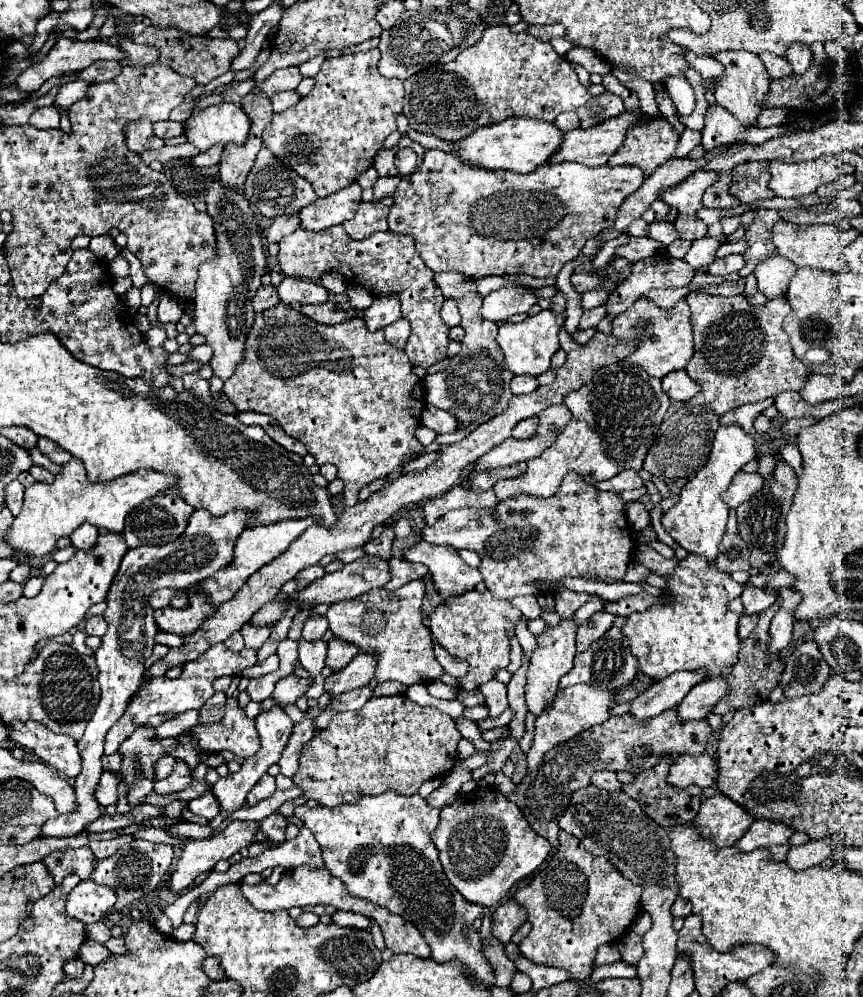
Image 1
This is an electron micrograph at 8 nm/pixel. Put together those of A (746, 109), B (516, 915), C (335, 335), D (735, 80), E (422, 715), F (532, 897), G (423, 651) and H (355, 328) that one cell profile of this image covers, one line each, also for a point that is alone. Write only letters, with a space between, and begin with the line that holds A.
A D
B
C H
E
F
G

